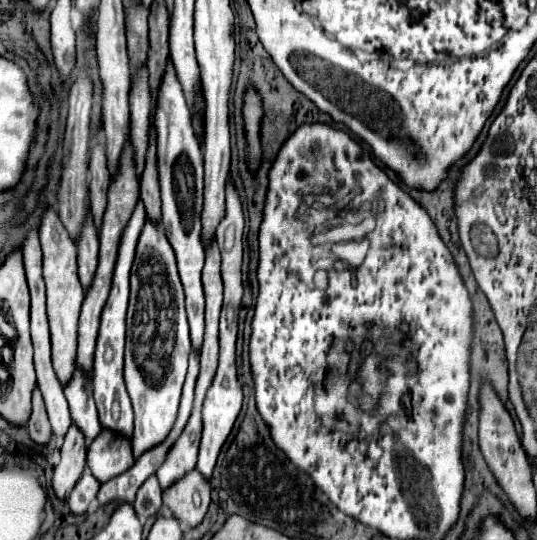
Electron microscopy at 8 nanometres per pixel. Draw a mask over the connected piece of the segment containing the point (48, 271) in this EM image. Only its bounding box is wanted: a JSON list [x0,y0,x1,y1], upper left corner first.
[41,210,83,388]

